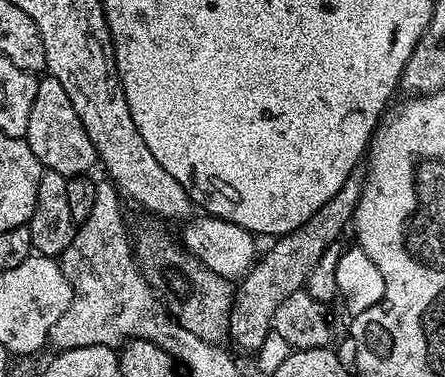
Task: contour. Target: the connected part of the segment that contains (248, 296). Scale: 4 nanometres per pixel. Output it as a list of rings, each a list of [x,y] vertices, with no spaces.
[[[361,165],[355,166],[348,179],[341,185],[341,190],[337,191],[332,199],[319,207],[301,227],[276,238],[265,255],[262,254],[254,263],[250,272],[244,274],[236,288],[228,329],[232,342],[235,341],[239,348],[250,353],[259,351],[265,337],[273,329],[272,319],[277,307],[289,295],[304,288],[310,271],[319,263],[327,247],[338,242],[343,229],[346,226],[348,228],[354,220],[355,209],[360,201],[361,191],[364,190],[366,178],[366,168]]]

